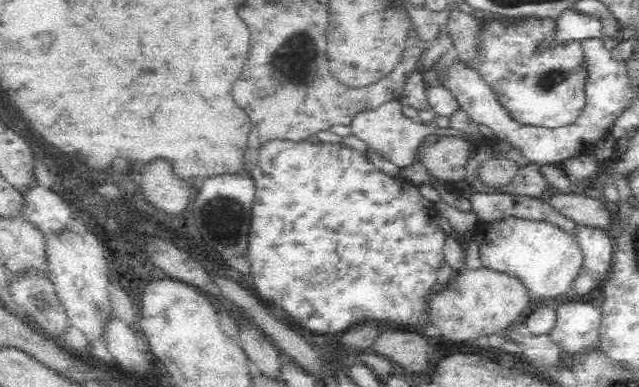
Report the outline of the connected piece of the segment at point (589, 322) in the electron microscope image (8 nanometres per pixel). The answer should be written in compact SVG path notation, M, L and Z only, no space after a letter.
M570 302L558 308L558 322L552 330L552 340L564 352L580 352L600 344L598 328L602 322L600 302Z

